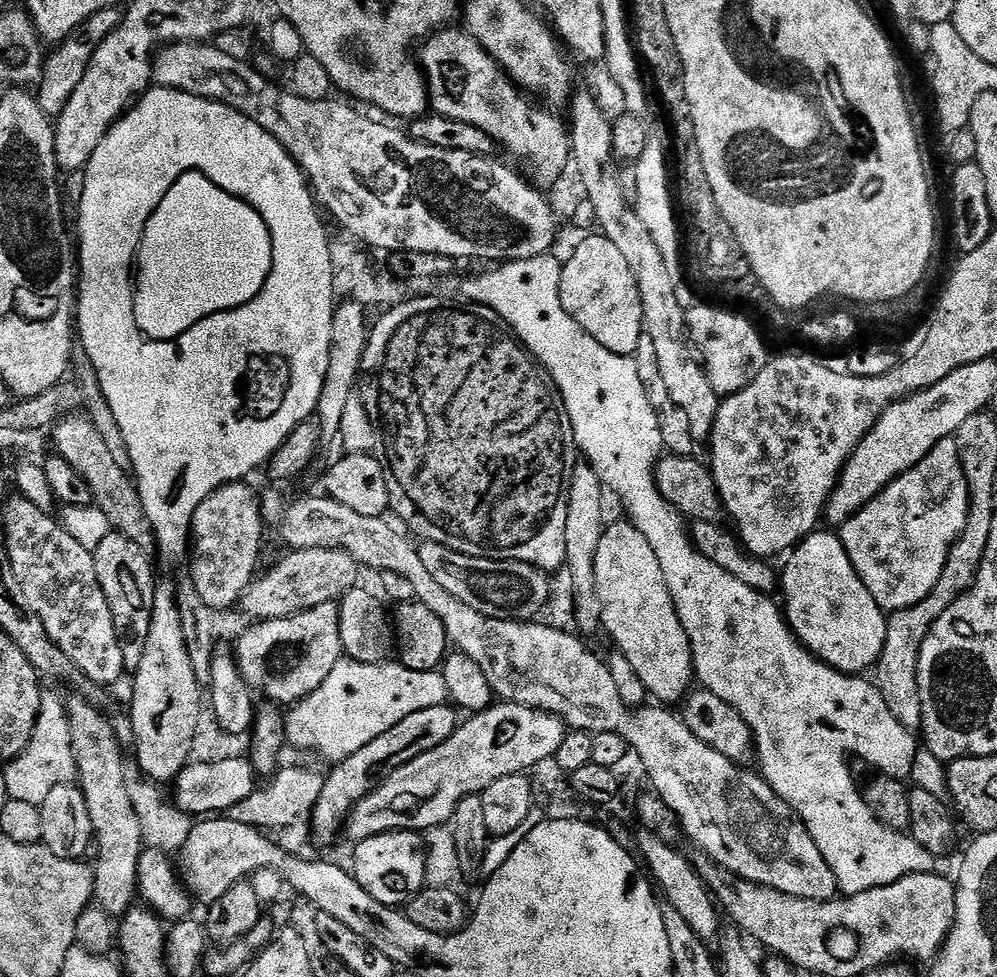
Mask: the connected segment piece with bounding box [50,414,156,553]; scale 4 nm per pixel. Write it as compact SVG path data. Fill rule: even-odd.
M73 414L64 417L51 429L50 435L56 443L55 451L58 455L70 462L70 466L74 466L74 470L78 470L82 478L86 478L95 505L106 514L111 527L137 543L144 552L151 553L156 548L156 536L146 516L145 507L142 506L136 481L130 475L129 469L118 466L118 461L110 455L102 434L94 430L87 415Z

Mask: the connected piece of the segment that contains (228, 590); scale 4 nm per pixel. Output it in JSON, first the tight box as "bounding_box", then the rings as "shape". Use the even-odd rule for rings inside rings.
{"bounding_box":[190,482,266,610],"shape":[[[237,482],[214,490],[214,494],[198,506],[190,529],[190,580],[207,606],[217,610],[235,609],[251,587],[266,533],[260,502],[261,497],[258,492],[256,496],[248,482]]]}

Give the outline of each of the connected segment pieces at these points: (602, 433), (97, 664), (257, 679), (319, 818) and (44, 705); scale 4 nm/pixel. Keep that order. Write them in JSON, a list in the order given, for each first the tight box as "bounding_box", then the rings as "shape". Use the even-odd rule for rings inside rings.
[{"bounding_box":[459,254,938,896],"shape":[[[549,254],[539,256],[538,258],[530,258],[529,260],[504,262],[493,268],[496,268],[493,272],[484,272],[477,280],[462,281],[460,284],[459,299],[470,304],[485,304],[487,308],[493,308],[510,325],[513,332],[516,333],[516,337],[519,338],[520,343],[540,361],[541,366],[552,377],[552,380],[556,384],[557,393],[570,414],[570,422],[574,430],[577,449],[582,453],[586,463],[597,472],[597,476],[601,480],[604,488],[608,490],[613,488],[616,491],[617,498],[624,500],[624,508],[628,511],[627,519],[650,542],[650,546],[654,549],[654,554],[658,554],[658,566],[662,566],[662,578],[666,578],[666,586],[670,590],[670,598],[674,602],[678,618],[682,622],[682,626],[692,643],[692,666],[695,679],[699,683],[701,680],[704,683],[701,685],[707,691],[718,694],[718,698],[722,698],[722,702],[730,702],[730,706],[734,706],[734,710],[738,710],[738,714],[742,714],[742,718],[746,718],[746,722],[752,728],[754,752],[758,760],[760,756],[759,775],[764,777],[765,782],[774,790],[774,794],[778,794],[778,798],[782,798],[796,811],[796,817],[806,826],[806,830],[810,830],[810,838],[814,838],[814,846],[818,846],[818,850],[822,850],[822,858],[826,858],[826,866],[830,866],[830,870],[834,870],[837,889],[844,896],[853,896],[854,894],[862,894],[866,890],[874,890],[878,886],[890,886],[894,882],[898,882],[915,872],[933,871],[937,867],[935,864],[938,864],[937,857],[931,856],[911,834],[905,834],[903,831],[887,828],[886,825],[880,822],[863,800],[861,789],[858,787],[858,780],[852,777],[852,772],[848,769],[848,756],[861,756],[866,763],[873,764],[876,767],[873,769],[877,773],[884,773],[895,780],[901,781],[910,777],[911,768],[914,766],[915,756],[918,751],[917,737],[916,740],[912,737],[915,736],[913,729],[902,726],[902,722],[898,722],[898,718],[894,718],[894,714],[890,714],[890,706],[886,706],[886,698],[882,698],[880,689],[876,687],[871,679],[861,678],[856,674],[839,672],[831,668],[829,664],[821,662],[792,633],[792,629],[788,626],[781,605],[777,601],[775,604],[772,598],[758,591],[757,588],[751,588],[746,582],[738,582],[738,578],[734,578],[734,574],[726,574],[726,570],[722,570],[722,566],[710,562],[710,558],[703,556],[692,545],[692,537],[689,529],[686,527],[686,517],[674,505],[668,502],[666,498],[662,498],[662,494],[656,485],[656,465],[660,463],[665,447],[662,440],[662,432],[659,430],[659,414],[656,413],[651,398],[647,396],[646,389],[642,386],[636,361],[632,356],[623,356],[622,354],[611,353],[610,350],[606,350],[605,346],[596,342],[575,321],[574,317],[563,309],[562,298],[560,297],[560,283],[562,282],[563,276],[562,265]]]},{"bounding_box":[2,494,126,686],"shape":[[[12,494],[4,508],[2,544],[8,550],[14,578],[18,586],[22,586],[26,602],[35,610],[46,634],[58,646],[58,650],[62,650],[62,654],[66,654],[66,658],[70,658],[70,662],[74,662],[74,666],[78,666],[78,670],[90,682],[101,686],[118,683],[120,675],[126,672],[122,662],[122,646],[118,646],[118,634],[114,634],[114,618],[110,614],[106,594],[102,594],[102,586],[98,582],[93,553],[76,542],[53,513],[38,510],[29,498],[19,494]]]},{"bounding_box":[234,603,344,706],"shape":[[[339,603],[315,606],[294,617],[286,617],[281,620],[261,620],[253,623],[246,634],[235,641],[234,655],[236,664],[240,667],[240,673],[244,681],[253,693],[264,695],[265,701],[277,706],[295,706],[305,700],[311,692],[318,690],[322,682],[330,675],[330,670],[338,666],[338,662],[344,656],[342,646],[342,634],[340,633],[340,606]]]},{"bounding_box":[310,703,458,845],"shape":[[[447,703],[430,706],[426,710],[418,710],[418,714],[410,714],[410,718],[402,718],[398,726],[394,726],[386,734],[374,738],[370,746],[358,750],[350,758],[341,760],[335,765],[332,773],[324,777],[324,786],[321,797],[313,808],[310,819],[311,837],[317,845],[332,844],[336,835],[345,831],[348,815],[360,800],[366,798],[379,784],[394,770],[414,762],[422,754],[442,746],[456,733],[458,715],[455,707]]]},{"bounding_box":[2,695,77,806],"shape":[[[41,695],[38,722],[26,750],[16,760],[7,761],[2,774],[6,778],[9,797],[18,802],[28,802],[39,806],[54,790],[54,786],[73,783],[77,779],[76,754],[72,749],[72,735],[68,721],[68,709],[63,699]]]}]

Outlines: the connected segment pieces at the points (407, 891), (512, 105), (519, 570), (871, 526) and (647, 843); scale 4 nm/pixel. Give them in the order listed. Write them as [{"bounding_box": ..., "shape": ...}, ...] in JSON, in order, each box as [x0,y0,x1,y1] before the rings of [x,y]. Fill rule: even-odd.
[{"bounding_box":[351,832,427,908],"shape":[[[384,832],[369,840],[359,841],[352,856],[351,871],[356,881],[378,902],[400,908],[426,887],[427,854],[425,841],[414,832]]]},{"bounding_box":[418,26,572,190],"shape":[[[449,26],[434,33],[418,48],[418,63],[424,74],[424,83],[428,86],[431,111],[437,116],[466,122],[485,131],[501,149],[505,148],[510,155],[517,156],[524,163],[523,171],[537,189],[551,190],[559,175],[566,169],[568,161],[572,159],[572,141],[565,121],[563,124],[554,113],[547,112],[552,111],[547,107],[535,108],[531,104],[533,101],[501,70],[495,58],[467,30],[457,28]]]},{"bounding_box":[419,540,552,622],"shape":[[[436,540],[419,545],[422,563],[427,572],[438,581],[442,590],[447,590],[458,598],[458,602],[466,602],[474,610],[499,620],[518,620],[532,622],[548,604],[552,596],[552,584],[549,573],[543,568],[535,568],[532,564],[517,560],[489,559],[486,566],[488,572],[476,573],[477,557],[455,547],[447,548]]]},{"bounding_box":[838,439,969,613],"shape":[[[955,439],[938,442],[917,465],[893,480],[862,510],[844,524],[839,525],[838,535],[858,578],[874,594],[874,602],[885,613],[901,612],[918,606],[928,597],[942,578],[952,552],[968,522],[969,496],[967,480],[960,465]]]},{"bounding_box":[634,830,722,942],"shape":[[[640,830],[640,833],[637,831],[634,836],[635,851],[639,853],[642,860],[642,855],[644,855],[643,863],[646,865],[647,875],[655,881],[658,888],[658,883],[660,883],[659,891],[662,896],[662,891],[664,891],[663,899],[666,903],[674,906],[674,910],[678,910],[678,914],[682,914],[682,918],[686,918],[690,930],[694,930],[694,934],[698,934],[698,938],[702,938],[706,942],[715,941],[722,932],[721,911],[708,887],[705,886],[704,880],[696,873],[695,863],[691,859],[687,860],[675,848],[676,846],[675,843],[663,840],[660,836],[655,836],[654,833],[647,830]],[[646,863],[648,863],[648,868]]]}]

